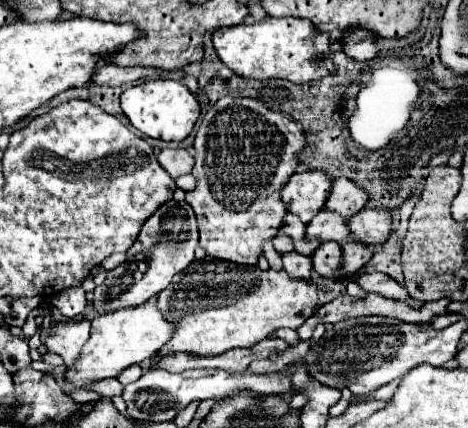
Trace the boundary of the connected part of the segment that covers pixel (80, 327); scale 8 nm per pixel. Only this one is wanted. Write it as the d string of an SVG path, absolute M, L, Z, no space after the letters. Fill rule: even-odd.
M58 322L52 326L50 334L42 334L42 342L48 352L56 352L62 356L64 364L70 366L82 356L82 346L86 344L90 334L90 322Z

